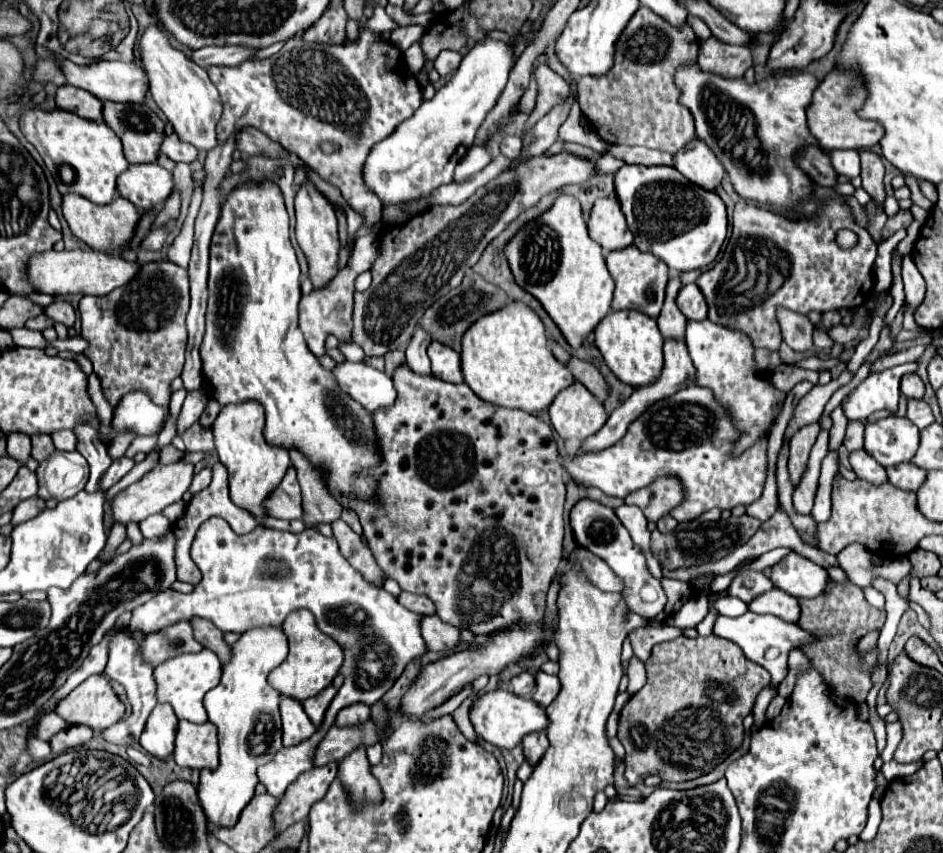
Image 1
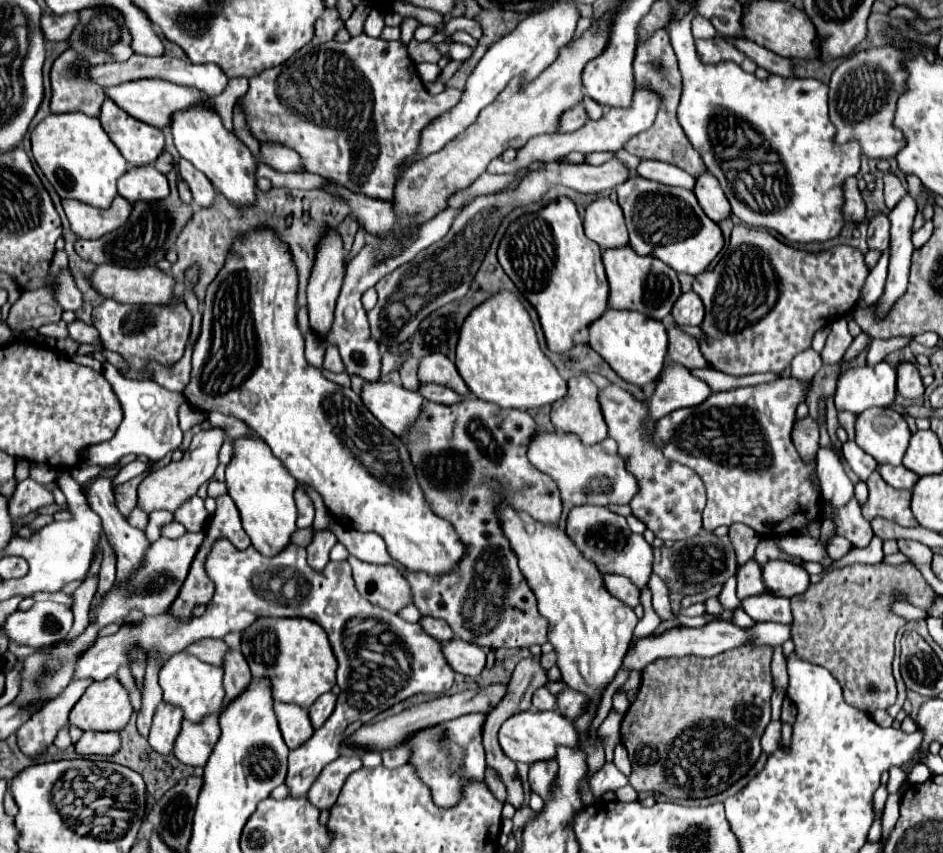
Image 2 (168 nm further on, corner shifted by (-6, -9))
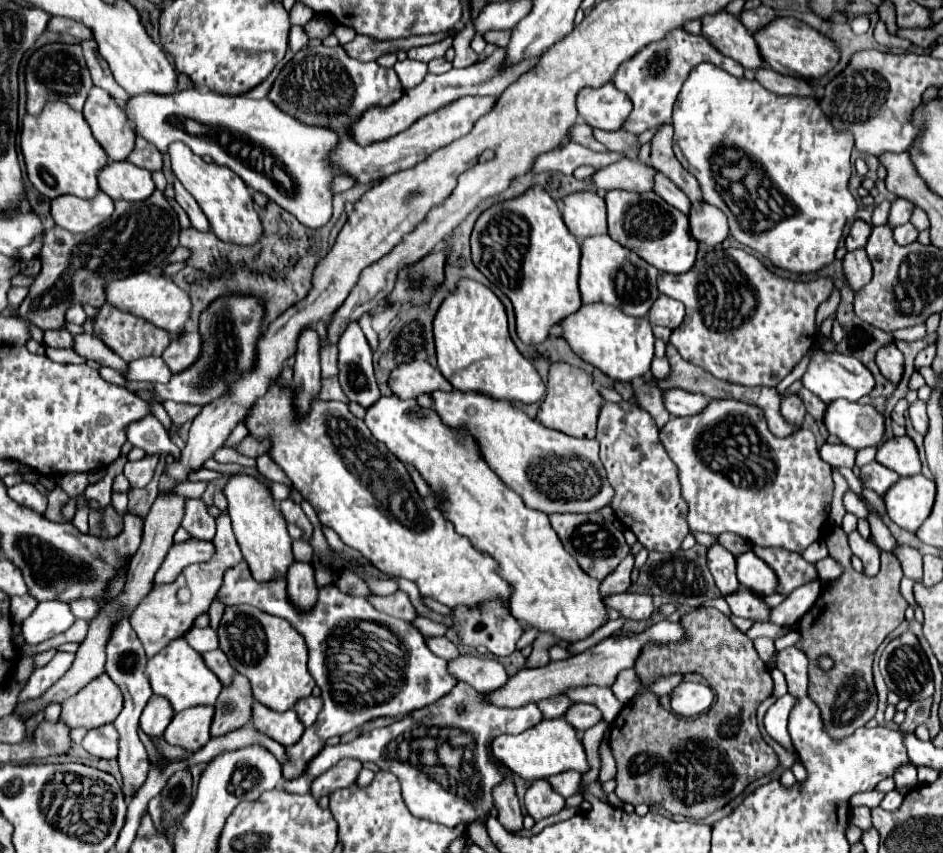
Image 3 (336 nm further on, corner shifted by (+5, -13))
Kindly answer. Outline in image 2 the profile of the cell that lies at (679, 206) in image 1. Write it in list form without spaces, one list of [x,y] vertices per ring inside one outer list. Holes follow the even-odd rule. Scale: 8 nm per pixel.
[[[630,176],[624,184],[616,186],[618,204],[624,210],[626,226],[630,232],[630,246],[640,256],[658,256],[676,272],[698,276],[724,248],[724,234],[720,224],[712,222],[698,206],[694,192],[678,186],[666,186],[640,176]]]

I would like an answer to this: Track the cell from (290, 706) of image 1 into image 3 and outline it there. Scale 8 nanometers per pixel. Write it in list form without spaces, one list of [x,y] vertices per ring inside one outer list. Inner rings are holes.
[[[253,702],[253,714],[251,714],[251,722],[253,728],[267,734],[269,738],[281,742],[283,746],[291,746],[295,744],[305,726],[299,722],[295,710],[287,710],[287,712],[273,712],[271,708]]]

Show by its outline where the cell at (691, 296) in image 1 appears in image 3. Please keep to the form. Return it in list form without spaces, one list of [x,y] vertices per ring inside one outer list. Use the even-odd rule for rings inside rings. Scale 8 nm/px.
[[[661,294],[657,298],[657,302],[653,302],[647,318],[653,326],[667,326],[673,330],[683,322],[685,306],[679,300],[673,300],[673,298]]]

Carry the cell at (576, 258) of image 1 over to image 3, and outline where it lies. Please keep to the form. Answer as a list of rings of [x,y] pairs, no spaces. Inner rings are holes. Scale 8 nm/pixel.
[[[541,186],[493,204],[481,212],[471,232],[471,260],[511,300],[523,344],[541,344],[553,324],[579,310],[579,258],[579,242],[567,230],[555,200]]]

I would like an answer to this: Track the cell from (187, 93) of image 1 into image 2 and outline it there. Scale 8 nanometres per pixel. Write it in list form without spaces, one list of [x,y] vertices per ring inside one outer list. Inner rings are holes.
[[[200,102],[200,106],[188,106],[172,116],[172,136],[176,150],[182,158],[192,162],[198,170],[202,170],[214,188],[222,192],[236,206],[250,206],[254,202],[256,192],[256,162],[246,144],[234,134],[234,130],[226,130],[220,114],[208,102]]]

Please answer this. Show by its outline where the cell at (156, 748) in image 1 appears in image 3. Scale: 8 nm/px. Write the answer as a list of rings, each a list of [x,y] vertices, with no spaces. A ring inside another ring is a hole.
[[[153,694],[141,714],[141,728],[145,730],[145,734],[149,738],[161,736],[165,732],[165,728],[169,726],[169,722],[173,720],[173,716],[175,714],[173,714],[173,708],[169,706],[169,702],[165,702],[165,698],[157,698]]]

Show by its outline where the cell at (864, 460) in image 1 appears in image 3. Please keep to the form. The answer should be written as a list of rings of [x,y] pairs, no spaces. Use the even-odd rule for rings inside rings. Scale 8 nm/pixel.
[[[823,444],[821,446],[821,458],[835,466],[835,468],[841,468],[841,466],[847,466],[847,468],[853,468],[855,466],[855,450],[851,446],[845,446],[845,444]]]

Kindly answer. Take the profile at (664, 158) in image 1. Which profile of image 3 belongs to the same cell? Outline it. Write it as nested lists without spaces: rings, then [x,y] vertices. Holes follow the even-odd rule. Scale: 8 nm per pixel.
[[[657,172],[657,176],[655,176],[655,194],[659,194],[669,206],[681,210],[683,214],[689,214],[689,210],[691,210],[689,198],[669,178],[665,178],[661,172]]]

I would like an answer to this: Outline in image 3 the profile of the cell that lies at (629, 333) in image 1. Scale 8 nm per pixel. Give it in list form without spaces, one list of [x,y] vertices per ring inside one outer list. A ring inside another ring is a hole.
[[[597,302],[597,304],[581,304],[577,314],[569,314],[565,322],[561,322],[563,338],[571,346],[571,350],[585,362],[593,364],[601,372],[605,372],[611,380],[631,382],[649,372],[653,360],[653,342],[655,336],[651,332],[651,324],[647,318],[633,318],[625,312]]]

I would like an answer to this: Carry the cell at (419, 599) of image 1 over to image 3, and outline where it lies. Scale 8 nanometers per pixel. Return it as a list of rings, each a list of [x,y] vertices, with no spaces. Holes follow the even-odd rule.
[[[427,638],[427,646],[431,648],[433,654],[437,654],[443,660],[455,660],[459,656],[459,650],[453,642],[449,642],[447,638]]]

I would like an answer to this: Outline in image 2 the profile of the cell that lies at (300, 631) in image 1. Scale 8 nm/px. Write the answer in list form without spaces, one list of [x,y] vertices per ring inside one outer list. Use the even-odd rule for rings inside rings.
[[[260,618],[248,630],[242,632],[242,654],[250,664],[252,676],[266,674],[272,680],[272,696],[276,702],[292,702],[302,708],[310,708],[324,692],[330,692],[336,684],[336,656],[320,624],[308,618]]]

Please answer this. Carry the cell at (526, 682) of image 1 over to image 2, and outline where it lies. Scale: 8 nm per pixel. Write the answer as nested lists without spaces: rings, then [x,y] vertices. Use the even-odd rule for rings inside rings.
[[[542,686],[532,696],[532,706],[536,710],[554,710],[556,708],[556,696],[546,686]]]

